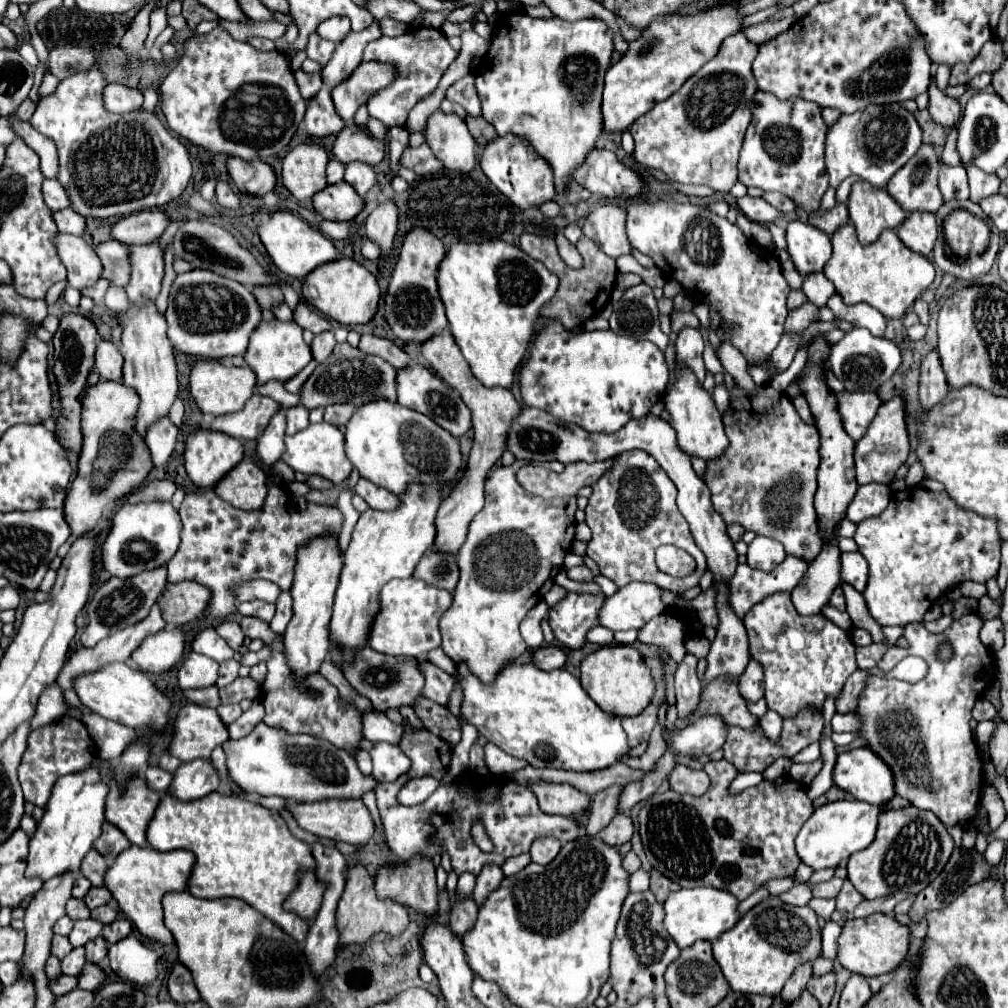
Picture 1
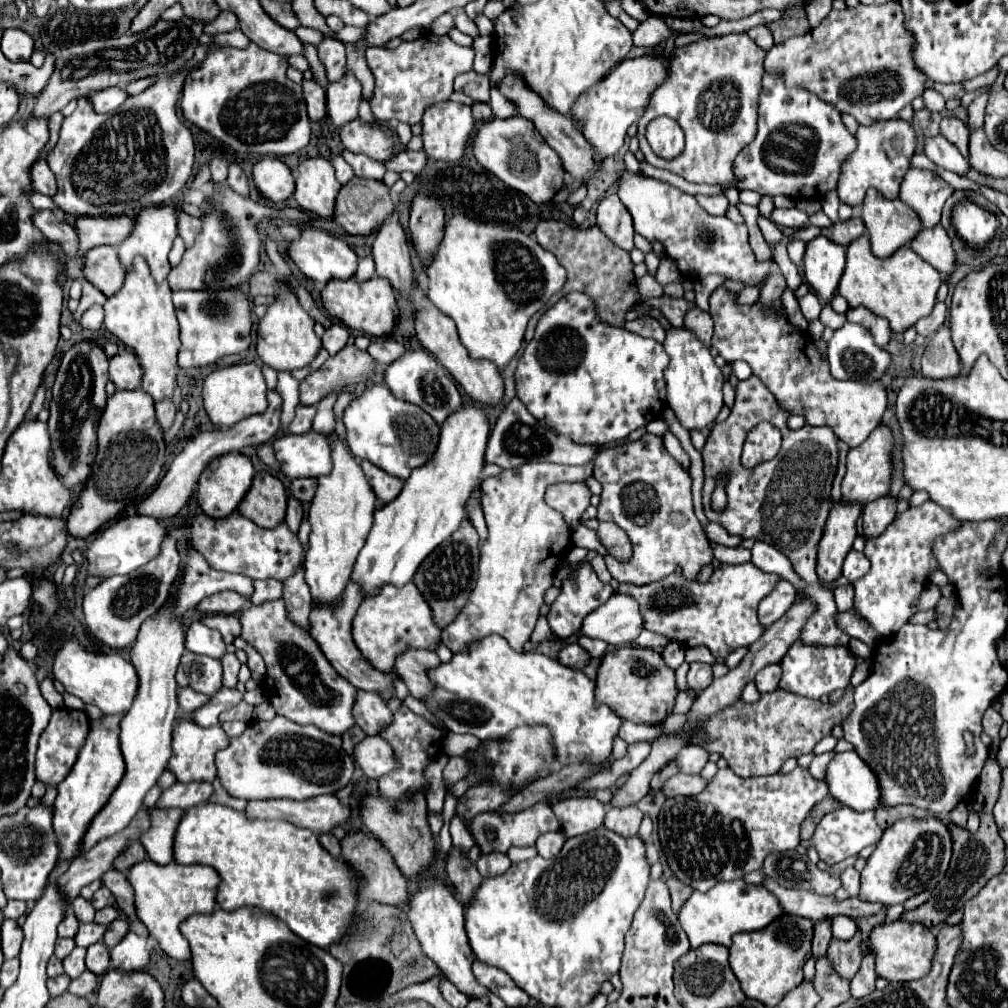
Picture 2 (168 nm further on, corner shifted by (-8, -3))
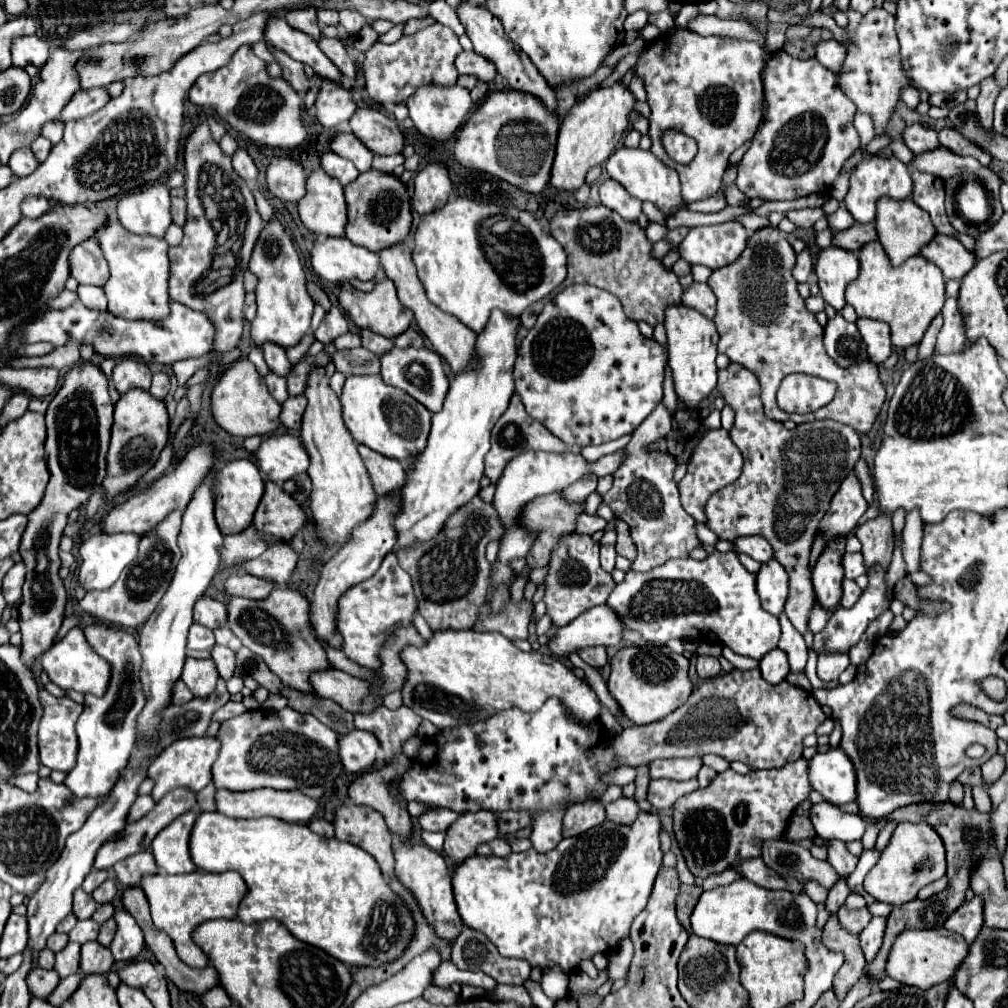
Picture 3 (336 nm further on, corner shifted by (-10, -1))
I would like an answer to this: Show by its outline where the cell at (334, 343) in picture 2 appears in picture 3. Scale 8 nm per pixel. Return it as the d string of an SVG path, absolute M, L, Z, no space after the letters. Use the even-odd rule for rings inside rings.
M331 306L331 310L327 310L323 322L319 324L319 328L315 330L315 338L323 344L333 342L337 336L345 334L349 330L349 322L343 316L343 312L337 306Z

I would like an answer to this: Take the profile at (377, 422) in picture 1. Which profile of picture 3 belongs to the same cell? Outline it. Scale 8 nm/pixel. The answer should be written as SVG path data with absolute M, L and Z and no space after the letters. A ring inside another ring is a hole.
M347 376L339 400L345 426L359 444L401 462L425 450L431 430L431 412L407 392L387 386L381 376Z

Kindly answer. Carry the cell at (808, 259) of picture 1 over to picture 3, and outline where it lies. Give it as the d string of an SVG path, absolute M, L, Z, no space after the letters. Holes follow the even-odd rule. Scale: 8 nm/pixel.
M829 246L819 252L815 274L819 278L821 296L835 310L845 308L845 288L859 276L859 258L843 248Z

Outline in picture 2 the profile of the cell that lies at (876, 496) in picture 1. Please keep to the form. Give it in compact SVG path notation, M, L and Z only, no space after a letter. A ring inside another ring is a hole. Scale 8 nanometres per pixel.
M881 496L863 506L863 530L867 538L879 536L893 522L895 504L897 500L893 496Z

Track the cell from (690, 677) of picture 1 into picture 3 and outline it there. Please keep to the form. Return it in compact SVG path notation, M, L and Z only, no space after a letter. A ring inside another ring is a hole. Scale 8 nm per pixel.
M699 656L697 658L697 674L701 680L709 680L721 674L721 666L719 660L713 656Z

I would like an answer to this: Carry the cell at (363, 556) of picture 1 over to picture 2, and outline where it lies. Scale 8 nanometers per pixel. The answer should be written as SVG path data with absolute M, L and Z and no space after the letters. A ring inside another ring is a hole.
M465 404L441 424L437 454L423 468L411 472L397 500L375 510L373 528L351 574L351 582L361 588L363 598L377 594L385 584L405 586L411 582L417 566L457 530L465 516L465 502L475 486L479 486L487 432L485 412L475 404Z

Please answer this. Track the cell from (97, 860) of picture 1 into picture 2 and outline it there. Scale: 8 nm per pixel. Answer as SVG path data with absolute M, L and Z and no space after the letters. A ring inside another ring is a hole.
M111 868L111 870L107 870L107 872L103 874L101 880L103 880L103 886L107 886L107 888L113 892L117 906L119 906L131 920L137 920L137 916L135 916L135 906L133 906L133 888L129 886L125 874L119 872L119 870L115 870L115 868Z

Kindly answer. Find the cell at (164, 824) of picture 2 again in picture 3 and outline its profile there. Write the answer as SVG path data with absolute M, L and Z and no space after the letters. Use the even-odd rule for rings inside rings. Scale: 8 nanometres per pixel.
M191 810L183 816L179 816L177 820L173 820L167 828L163 828L155 836L151 848L153 848L153 856L155 856L155 862L161 872L189 874L189 872L199 870L193 864L191 854L189 854L189 836L191 836L195 818L197 818L197 812Z

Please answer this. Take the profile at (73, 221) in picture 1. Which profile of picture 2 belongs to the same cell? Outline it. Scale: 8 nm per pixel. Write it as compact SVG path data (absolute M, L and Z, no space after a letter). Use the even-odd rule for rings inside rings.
M35 192L35 194L31 194L31 204L35 206L35 210L51 210L51 212L59 212L55 206L53 206L53 200L49 198L49 196L43 196L43 194L39 192Z

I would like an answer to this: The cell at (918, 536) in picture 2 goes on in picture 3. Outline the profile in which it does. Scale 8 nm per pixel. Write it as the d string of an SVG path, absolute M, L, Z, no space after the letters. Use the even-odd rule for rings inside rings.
M875 568L875 570L869 572L869 588L863 592L859 602L853 608L839 608L839 610L835 610L831 614L827 626L821 632L815 634L815 638L813 638L815 654L817 652L849 652L849 648L863 638L869 622L873 622L883 610L889 608L889 602L887 602L885 594L887 594L885 592L885 572Z

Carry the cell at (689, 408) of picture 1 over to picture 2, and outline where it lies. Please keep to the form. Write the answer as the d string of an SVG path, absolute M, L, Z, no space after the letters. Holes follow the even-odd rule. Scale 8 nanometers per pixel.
M671 328L667 330L667 338L663 342L665 352L669 354L671 362L665 370L665 382L667 382L667 404L675 412L679 424L693 432L711 428L723 408L723 374L713 362L713 356L709 348L705 348L689 330L685 328Z

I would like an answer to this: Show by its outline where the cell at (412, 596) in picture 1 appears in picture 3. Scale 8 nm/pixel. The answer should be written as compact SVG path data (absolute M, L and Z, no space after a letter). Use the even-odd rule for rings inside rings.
M391 552L381 562L381 568L361 584L349 588L343 592L343 596L337 602L337 622L335 628L341 634L341 650L343 654L357 662L359 666L365 666L369 670L379 668L379 648L385 642L385 636L395 626L407 626L413 622L413 612L417 610L417 600L411 586L411 576L403 568L399 568L397 556Z

